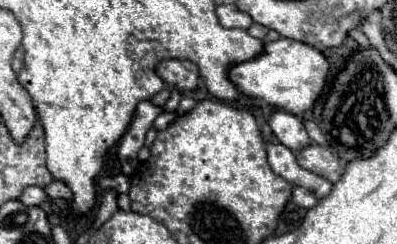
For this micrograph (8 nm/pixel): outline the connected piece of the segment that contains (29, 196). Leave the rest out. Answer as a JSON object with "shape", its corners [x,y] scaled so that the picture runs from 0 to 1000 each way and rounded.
{"shape":[[[76,762],[76,770],[60,770],[60,787],[45,820],[55,820],[55,836],[65,836],[65,844],[96,844],[116,820],[116,795],[101,762]]]}

